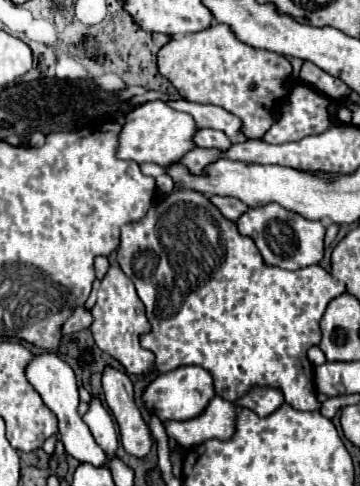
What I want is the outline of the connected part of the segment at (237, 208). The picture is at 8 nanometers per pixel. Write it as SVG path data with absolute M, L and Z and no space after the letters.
M214 195L214 197L212 197L212 203L214 203L214 205L222 211L222 215L228 217L230 221L238 221L240 215L248 211L248 207L246 207L242 201L234 199L234 197L220 197L220 195Z

